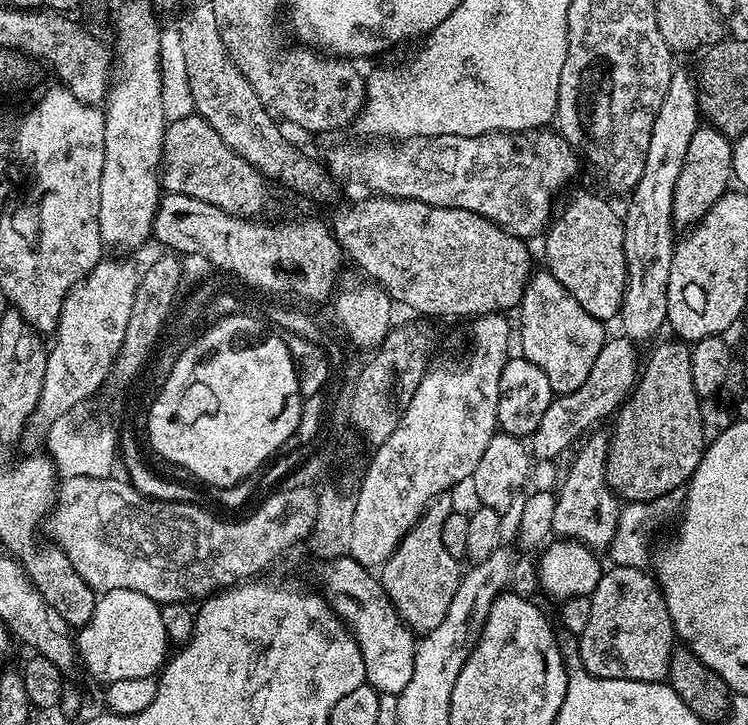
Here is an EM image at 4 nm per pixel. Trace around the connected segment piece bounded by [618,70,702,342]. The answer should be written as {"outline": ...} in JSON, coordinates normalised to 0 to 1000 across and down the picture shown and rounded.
{"outline":[[[909,97],[900,98],[890,135],[885,135],[885,146],[880,152],[880,163],[874,163],[874,179],[869,179],[869,207],[864,207],[861,239],[842,266],[845,283],[840,294],[832,298],[837,400],[826,447],[834,451],[833,462],[846,472],[869,468],[882,451],[889,451],[893,440],[890,394],[896,389],[896,361],[906,335],[905,316],[898,306],[901,259],[917,223],[922,190],[928,190],[928,179],[937,171],[932,106],[918,105]]]}

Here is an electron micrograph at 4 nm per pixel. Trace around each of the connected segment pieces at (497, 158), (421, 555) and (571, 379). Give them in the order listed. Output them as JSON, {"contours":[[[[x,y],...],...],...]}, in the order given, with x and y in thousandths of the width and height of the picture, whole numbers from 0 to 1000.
{"contours":[[[[743,179],[713,181],[705,190],[697,192],[701,193],[697,199],[690,193],[694,192],[678,182],[651,182],[647,188],[596,185],[556,188],[552,193],[533,196],[492,196],[488,197],[492,199],[488,204],[460,199],[440,212],[436,230],[451,250],[460,251],[467,243],[468,247],[488,254],[493,259],[491,263],[497,268],[523,270],[531,276],[557,276],[587,287],[628,290],[660,305],[682,324],[706,334],[710,332],[710,326],[721,327],[729,319],[739,297],[738,274],[742,273],[743,263],[757,258],[769,246],[777,222]]],[[[599,681],[584,684],[572,697],[561,719],[540,738],[527,764],[521,764],[505,789],[508,807],[516,814],[521,830],[540,859],[556,874],[580,869],[580,863],[591,859],[591,852],[596,852],[596,841],[602,841],[607,814],[612,814],[615,807],[616,774],[607,771],[596,753],[591,753],[591,726],[607,705],[602,686]]],[[[731,372],[713,374],[706,393],[693,421],[695,430],[695,452],[693,447],[693,469],[701,495],[714,499],[730,516],[739,542],[750,543],[773,538],[778,527],[787,520],[799,486],[810,470],[809,448],[794,440],[765,407],[755,400],[751,389],[738,382]]]]}

